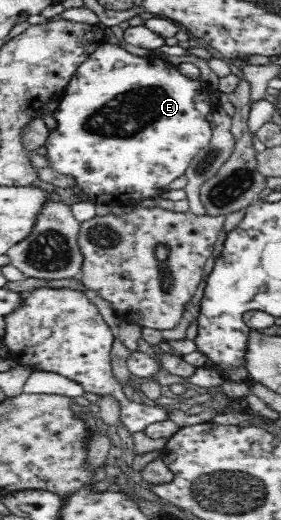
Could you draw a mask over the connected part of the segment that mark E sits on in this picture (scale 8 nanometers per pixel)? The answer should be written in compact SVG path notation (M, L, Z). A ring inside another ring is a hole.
M105 43L98 46L78 67L71 76L71 80L64 88L64 92L58 97L59 107L54 111L54 118L57 121L57 128L49 131L45 148L47 148L47 161L51 164L53 170L75 179L75 185L79 190L85 192L85 199L93 203L115 205L134 206L144 198L154 198L162 194L166 190L168 184L175 179L185 175L187 168L191 165L191 160L195 155L203 150L211 138L213 138L213 129L207 121L207 114L212 113L217 108L217 104L211 101L211 96L216 94L211 86L199 80L189 80L183 74L167 66L168 62L163 62L163 58L141 58L141 56L133 55L119 45Z

